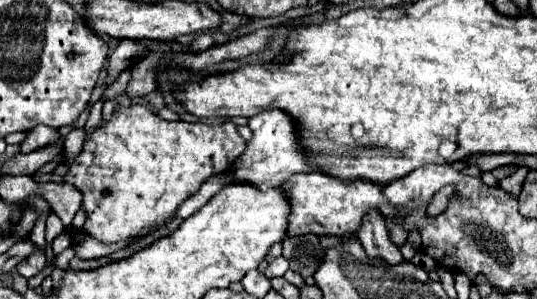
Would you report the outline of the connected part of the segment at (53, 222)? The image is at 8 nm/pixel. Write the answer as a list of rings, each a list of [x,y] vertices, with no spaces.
[[[55,212],[49,214],[46,221],[46,248],[44,249],[46,255],[46,267],[50,265],[49,263],[52,261],[54,256],[52,251],[52,242],[55,237],[62,233],[63,230],[64,225]]]

